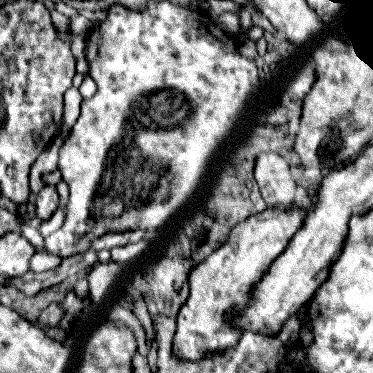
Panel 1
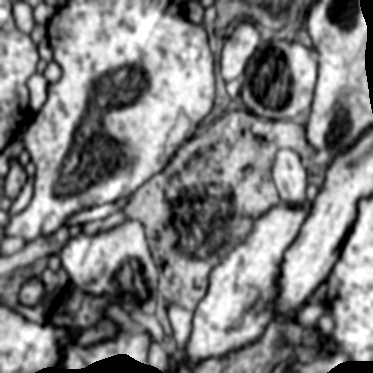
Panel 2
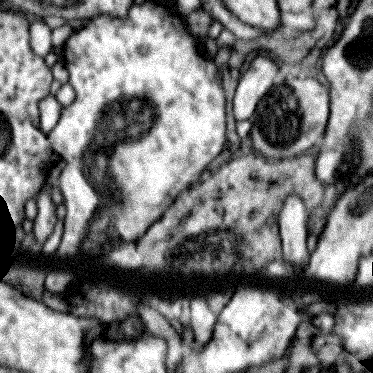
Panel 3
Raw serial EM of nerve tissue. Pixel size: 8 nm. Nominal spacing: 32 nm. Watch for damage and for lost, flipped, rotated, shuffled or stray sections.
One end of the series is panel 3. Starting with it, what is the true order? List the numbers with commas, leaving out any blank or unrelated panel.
3, 2, 1

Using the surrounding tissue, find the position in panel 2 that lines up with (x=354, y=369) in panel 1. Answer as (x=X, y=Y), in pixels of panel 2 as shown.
(x=371, y=347)

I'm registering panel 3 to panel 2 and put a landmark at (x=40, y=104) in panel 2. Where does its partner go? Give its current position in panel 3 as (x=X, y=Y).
(x=50, y=126)

